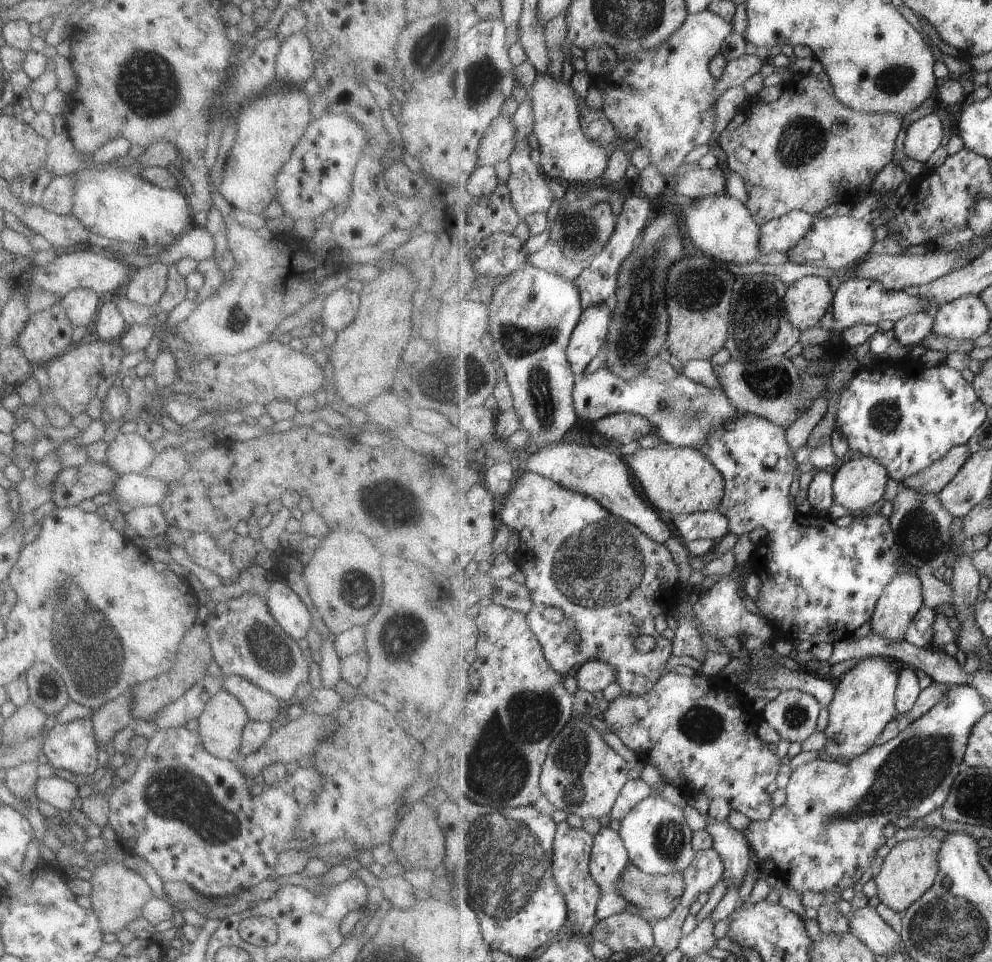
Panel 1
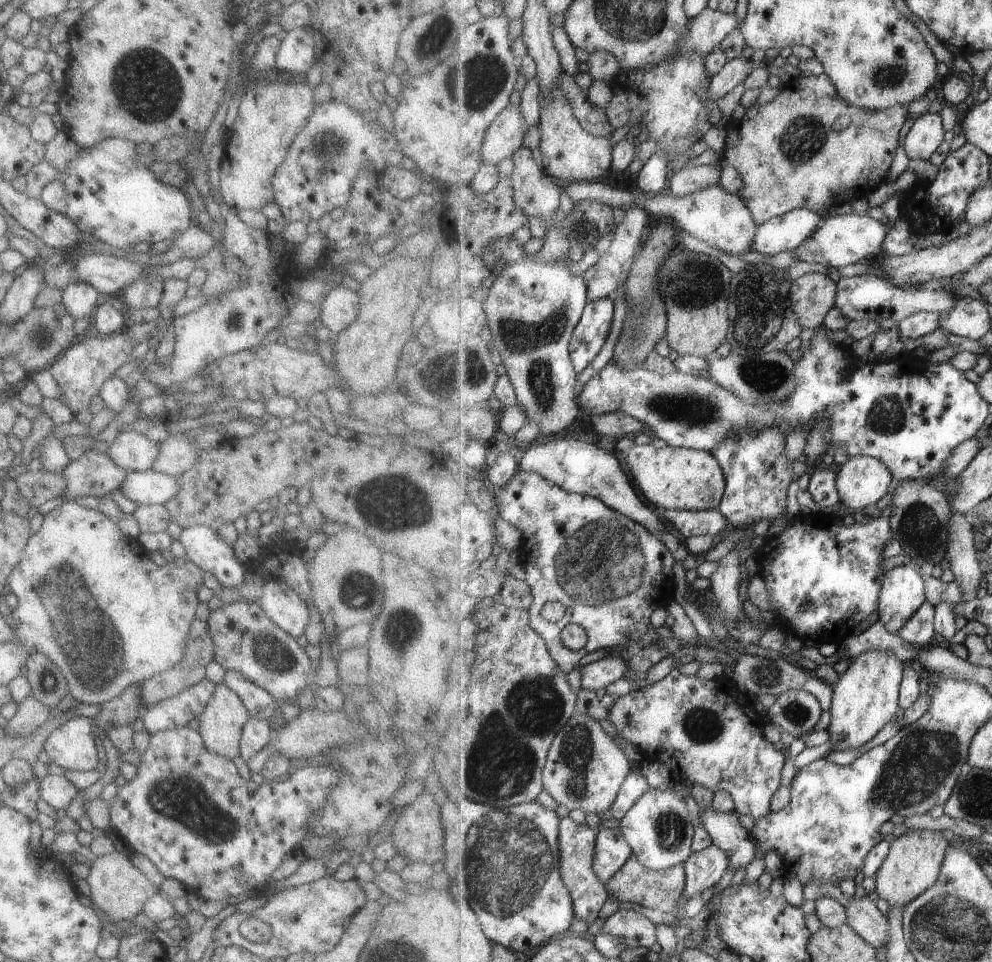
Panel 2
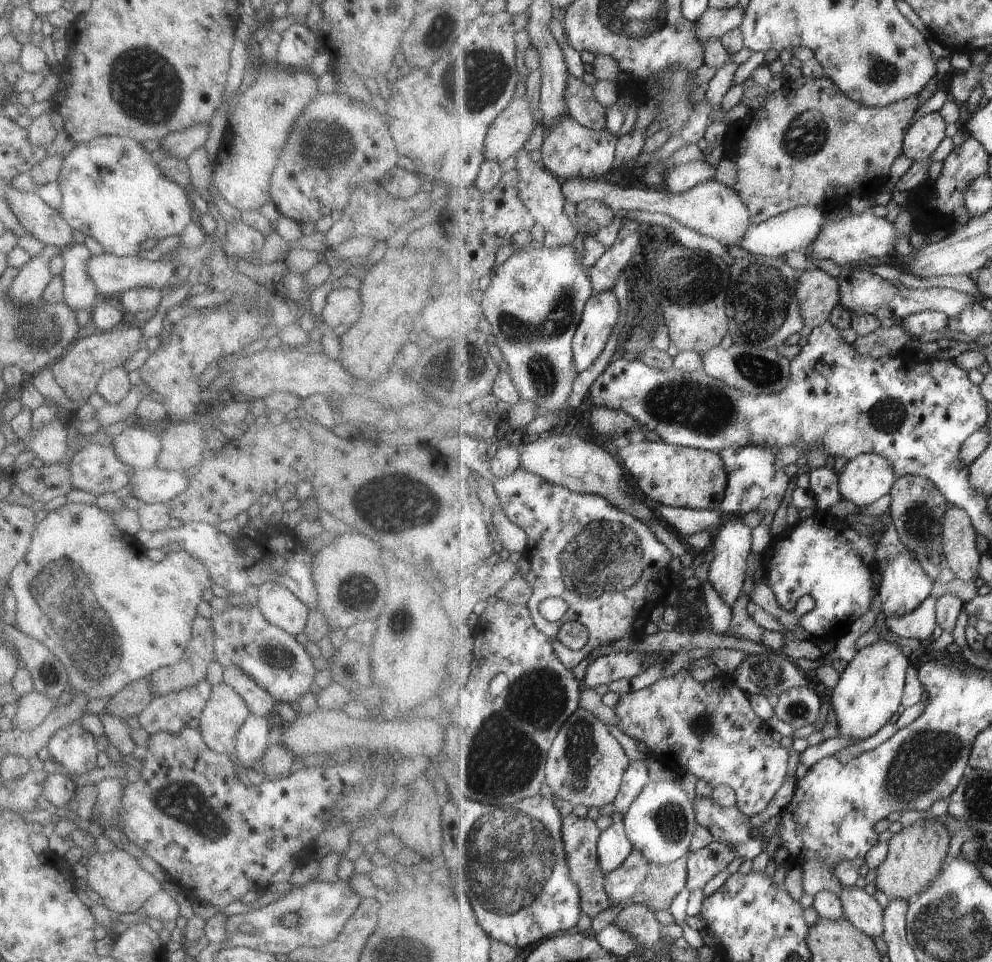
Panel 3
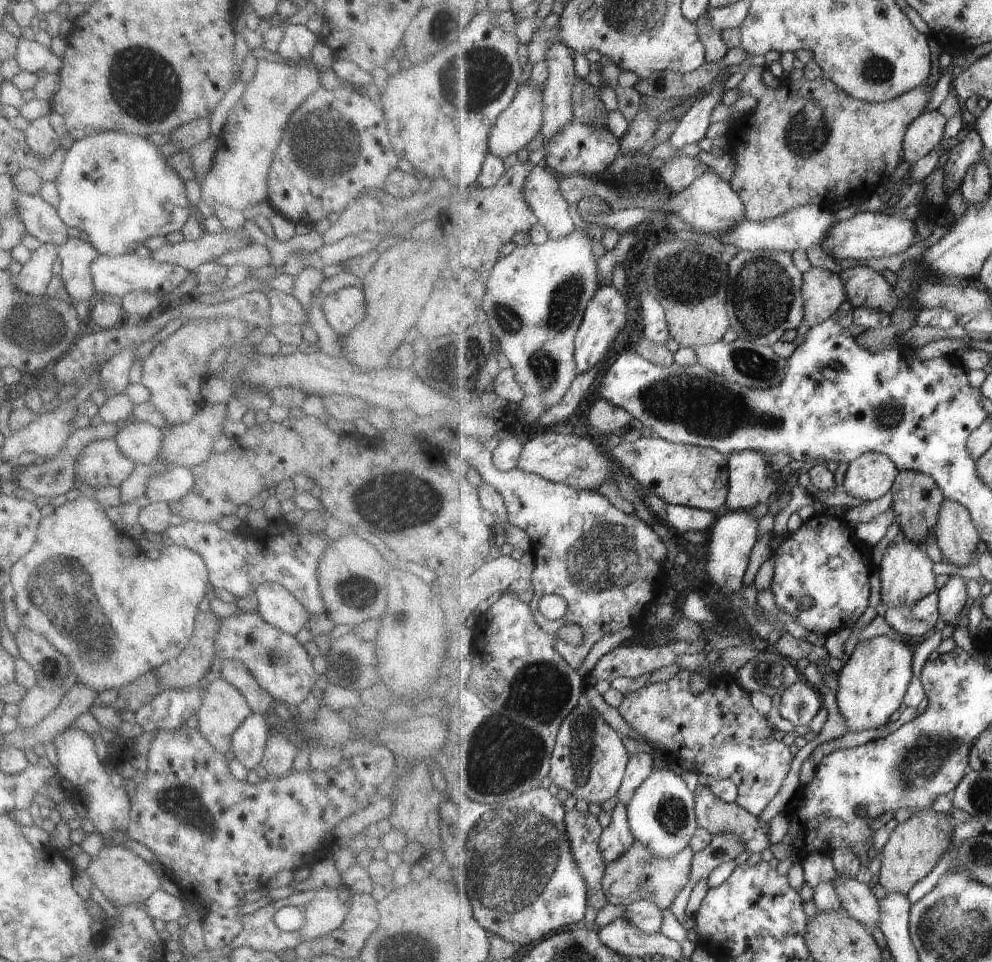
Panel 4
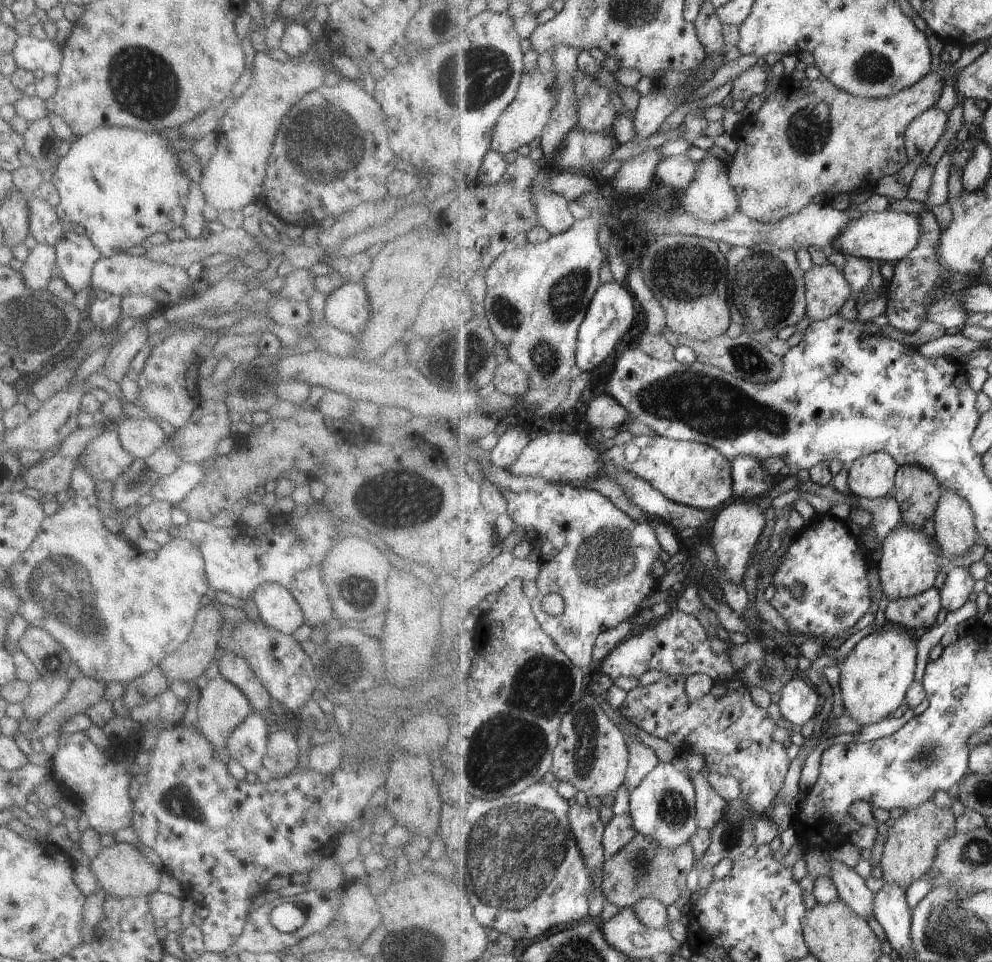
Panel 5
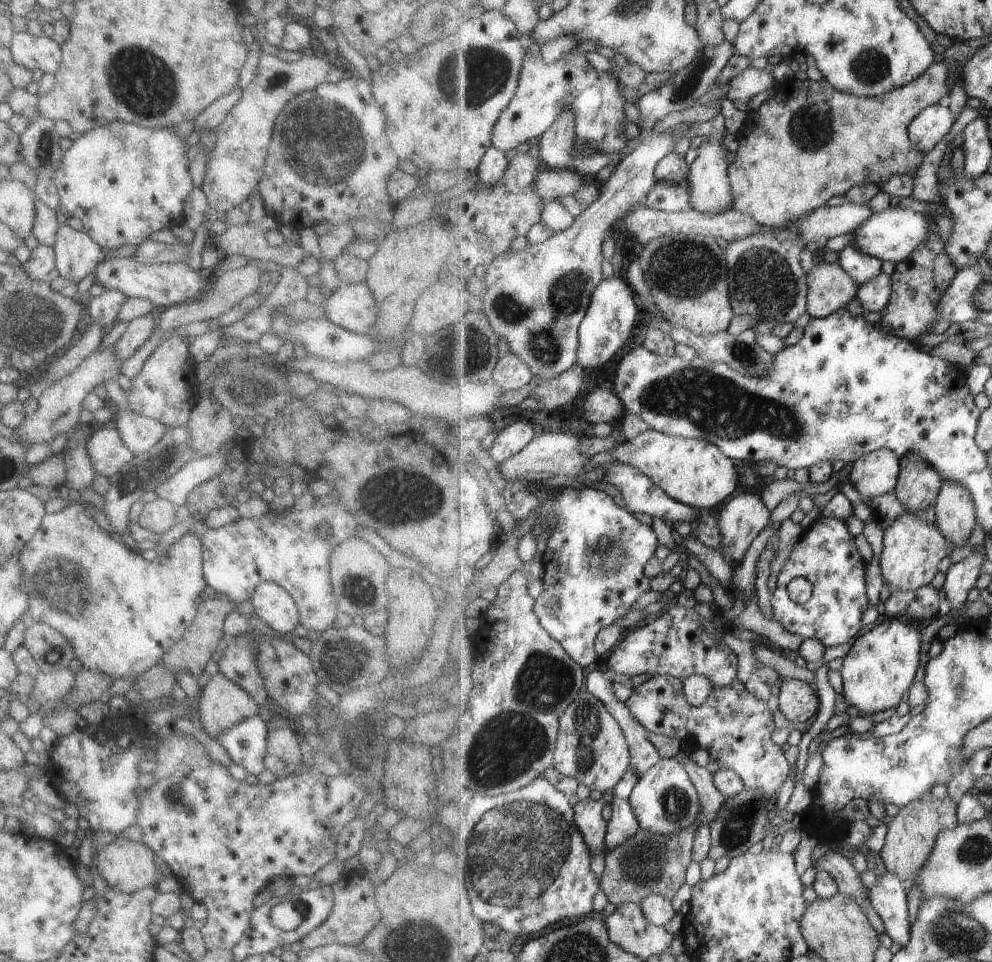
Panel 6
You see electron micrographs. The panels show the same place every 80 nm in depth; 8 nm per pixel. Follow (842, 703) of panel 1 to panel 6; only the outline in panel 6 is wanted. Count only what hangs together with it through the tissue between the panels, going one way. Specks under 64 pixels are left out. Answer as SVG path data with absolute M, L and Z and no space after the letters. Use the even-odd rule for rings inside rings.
M888 617L856 638L843 658L840 674L843 682L842 696L850 706L857 709L858 716L869 717L869 714L897 708L903 702L907 690L915 682L921 664L922 626L907 618Z

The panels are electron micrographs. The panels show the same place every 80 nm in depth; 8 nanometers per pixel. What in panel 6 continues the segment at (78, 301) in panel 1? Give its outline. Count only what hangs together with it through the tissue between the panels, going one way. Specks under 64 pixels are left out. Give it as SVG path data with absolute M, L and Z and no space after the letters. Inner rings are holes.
M64 223L57 226L53 244L54 268L62 278L78 284L103 260L104 253L85 234Z

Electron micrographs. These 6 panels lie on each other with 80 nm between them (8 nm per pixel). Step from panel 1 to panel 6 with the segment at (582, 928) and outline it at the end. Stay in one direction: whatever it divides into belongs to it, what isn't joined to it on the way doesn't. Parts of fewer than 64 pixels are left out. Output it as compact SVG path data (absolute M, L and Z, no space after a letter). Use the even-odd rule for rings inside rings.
M586 798L582 802L579 801L575 806L576 827L583 834L593 856L597 854L605 855L607 850L606 832L608 821L605 821L603 814L601 814L605 805L602 798L600 800Z

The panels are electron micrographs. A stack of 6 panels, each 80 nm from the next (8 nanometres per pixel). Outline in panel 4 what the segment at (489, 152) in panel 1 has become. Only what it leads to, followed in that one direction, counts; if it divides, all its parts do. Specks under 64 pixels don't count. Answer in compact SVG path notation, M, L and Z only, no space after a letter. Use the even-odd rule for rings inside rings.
M530 83L518 88L517 96L513 102L502 112L497 122L491 128L491 136L488 142L489 152L498 157L509 158L511 154L517 154L523 150L537 134L542 130L544 123L544 90L543 86L537 87Z

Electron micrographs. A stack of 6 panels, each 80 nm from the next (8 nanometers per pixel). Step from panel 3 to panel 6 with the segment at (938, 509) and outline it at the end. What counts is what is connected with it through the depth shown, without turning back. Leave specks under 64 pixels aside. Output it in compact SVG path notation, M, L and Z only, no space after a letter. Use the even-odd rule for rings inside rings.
M909 453L900 459L901 472L893 492L905 505L907 513L924 516L929 506L936 504L944 486L944 478L917 453Z

